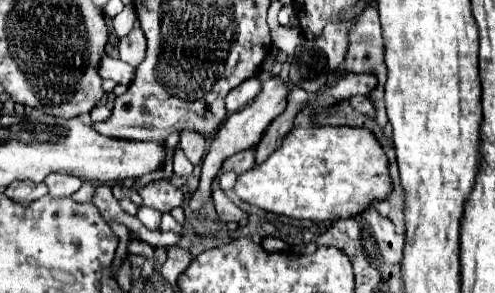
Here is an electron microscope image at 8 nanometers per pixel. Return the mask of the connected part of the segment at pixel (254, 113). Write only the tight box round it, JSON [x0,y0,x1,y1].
[190,79,288,209]

